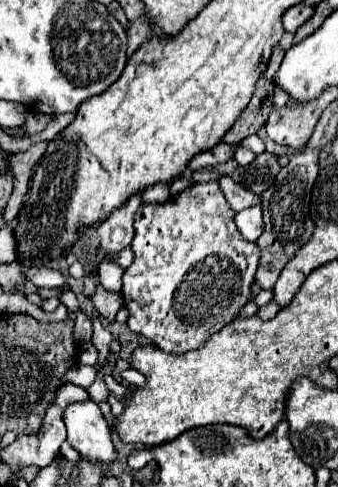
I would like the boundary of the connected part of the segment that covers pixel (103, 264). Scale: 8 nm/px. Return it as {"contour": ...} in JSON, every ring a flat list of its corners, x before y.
{"contour":[[103,258,97,264,97,276,105,290,121,292,121,288,123,288,123,268,121,266,111,262,109,258]]}

